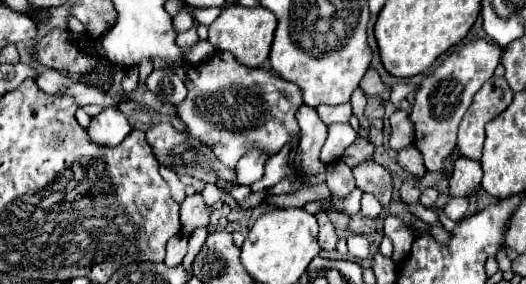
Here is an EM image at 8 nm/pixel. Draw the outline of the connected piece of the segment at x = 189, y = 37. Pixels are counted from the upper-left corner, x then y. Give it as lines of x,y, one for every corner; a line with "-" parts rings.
194,20
194,26
192,26
190,30
182,32
182,34
178,36
178,42
180,42
180,46
190,46
190,44
198,42
198,34
196,34
196,30
198,30
198,22

